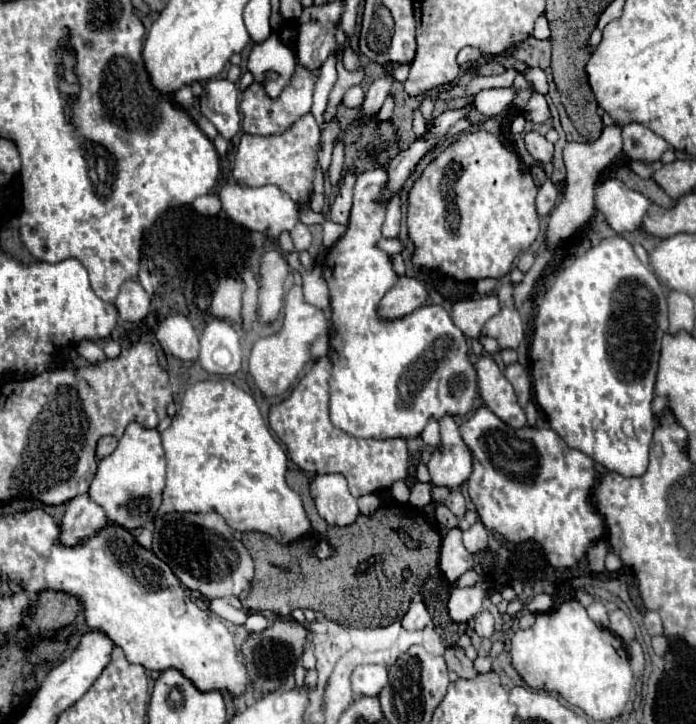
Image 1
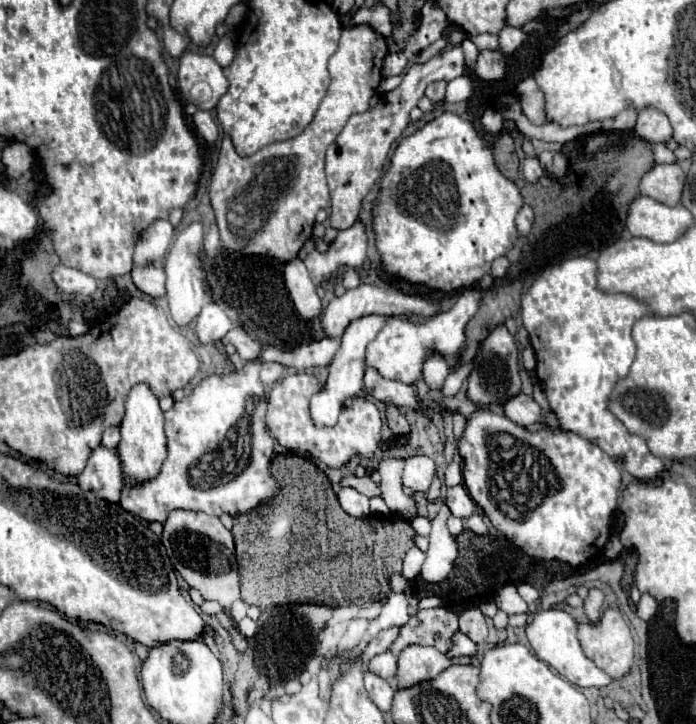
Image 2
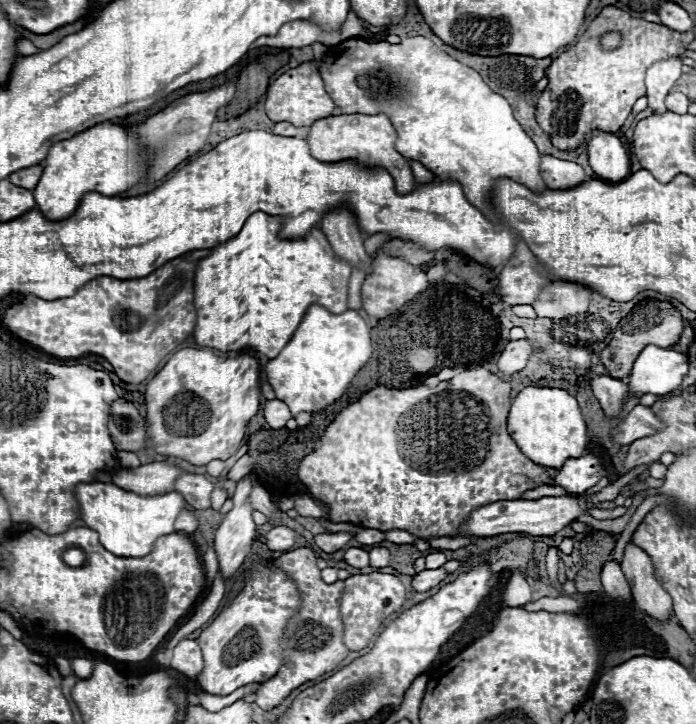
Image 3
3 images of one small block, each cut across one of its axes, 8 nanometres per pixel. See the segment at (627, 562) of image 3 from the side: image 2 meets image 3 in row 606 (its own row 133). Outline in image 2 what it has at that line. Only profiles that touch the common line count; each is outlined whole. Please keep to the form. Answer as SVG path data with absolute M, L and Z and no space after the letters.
M642 108L638 112L638 122L636 122L636 134L646 138L648 142L666 142L672 136L672 126L670 120L664 112L658 112L656 108Z

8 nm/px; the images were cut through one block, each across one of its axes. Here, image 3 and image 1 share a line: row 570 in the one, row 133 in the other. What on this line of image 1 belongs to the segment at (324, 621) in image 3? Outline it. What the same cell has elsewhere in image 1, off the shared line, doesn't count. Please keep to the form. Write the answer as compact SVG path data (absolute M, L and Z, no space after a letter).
M312 114L302 116L290 130L278 136L252 136L242 134L240 144L236 148L232 178L240 186L266 186L274 184L282 188L294 202L308 202L312 196L312 182L316 174L316 150L320 142L320 128Z

